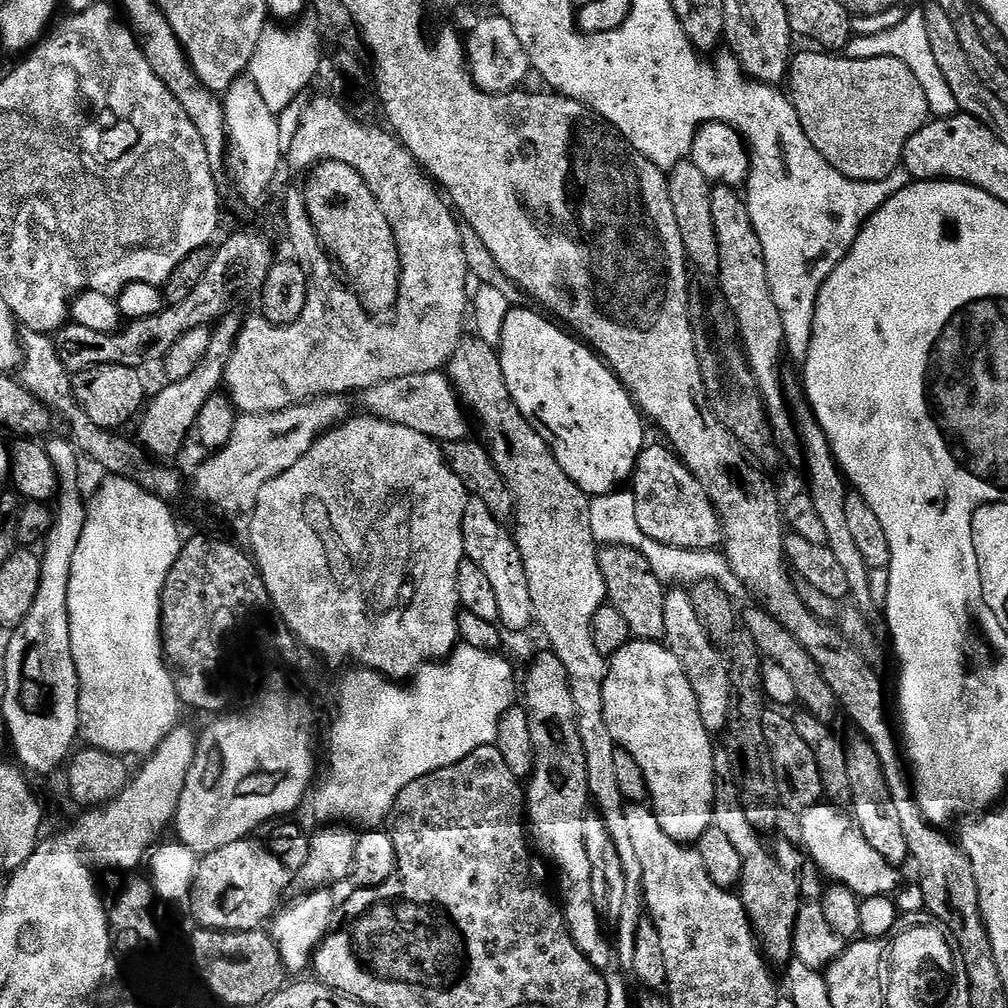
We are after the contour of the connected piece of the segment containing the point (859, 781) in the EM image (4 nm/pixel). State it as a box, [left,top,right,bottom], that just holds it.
[846,734,910,866]

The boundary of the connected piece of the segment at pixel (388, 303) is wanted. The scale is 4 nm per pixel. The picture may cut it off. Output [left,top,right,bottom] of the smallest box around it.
[302,160,400,314]

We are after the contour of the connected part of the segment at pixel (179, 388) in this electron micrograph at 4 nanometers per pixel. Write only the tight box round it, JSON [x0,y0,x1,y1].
[138,314,241,462]

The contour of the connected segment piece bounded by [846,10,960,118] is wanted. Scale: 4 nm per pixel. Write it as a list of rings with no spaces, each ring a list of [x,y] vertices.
[[[909,11],[898,26],[882,33],[872,33],[869,36],[853,35],[848,42],[846,54],[852,60],[865,60],[866,58],[898,58],[906,66],[910,66],[910,74],[918,78],[922,90],[926,90],[928,111],[933,117],[943,118],[955,116],[960,112],[958,102],[954,102],[954,94],[950,90],[938,61],[930,47],[930,37],[926,34],[926,20],[923,11]]]

